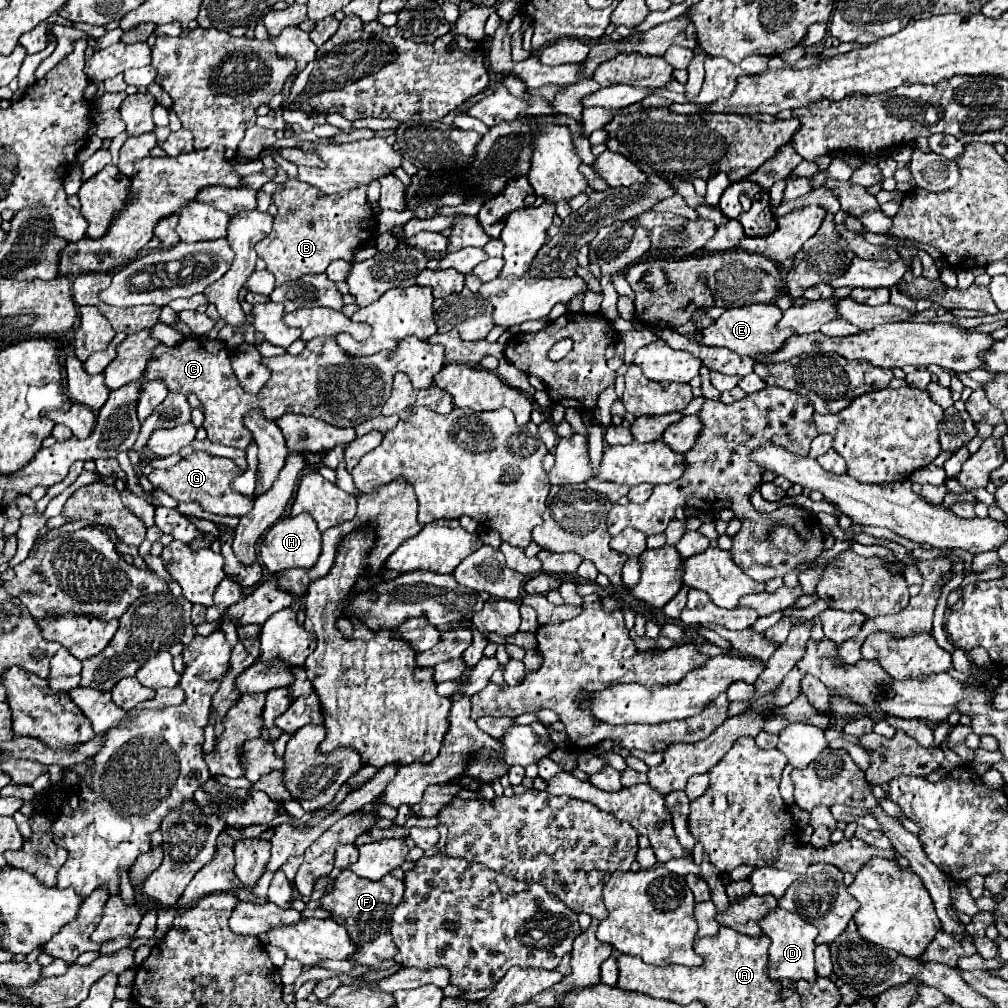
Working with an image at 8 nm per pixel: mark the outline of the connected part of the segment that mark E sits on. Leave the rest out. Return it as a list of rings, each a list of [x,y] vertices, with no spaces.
[[[754,303],[754,305],[742,305],[734,309],[726,309],[712,325],[704,327],[700,331],[700,345],[712,345],[712,347],[726,347],[738,355],[758,355],[758,353],[772,353],[782,347],[782,343],[792,335],[792,331],[776,329],[776,323],[780,321],[782,311],[776,307],[776,303]]]

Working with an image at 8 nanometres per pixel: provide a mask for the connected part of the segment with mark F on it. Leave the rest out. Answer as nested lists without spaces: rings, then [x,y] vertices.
[[[344,869],[334,881],[334,889],[322,895],[320,909],[326,909],[334,921],[342,923],[348,929],[350,939],[356,943],[356,955],[352,955],[356,965],[380,967],[384,959],[392,959],[398,953],[398,947],[390,937],[390,921],[402,895],[404,883],[400,879],[386,875],[380,881],[368,881],[354,875],[350,869]]]

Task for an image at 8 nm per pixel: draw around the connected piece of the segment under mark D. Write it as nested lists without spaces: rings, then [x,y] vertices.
[[[774,909],[770,911],[762,921],[760,921],[760,927],[764,931],[764,935],[768,935],[772,939],[772,945],[770,945],[770,963],[768,963],[768,977],[772,981],[782,981],[782,979],[788,979],[788,981],[808,981],[808,983],[814,983],[814,979],[818,979],[816,975],[816,967],[814,967],[814,939],[818,935],[816,927],[808,921],[804,921],[800,915],[794,915],[794,913],[788,913],[784,909]]]

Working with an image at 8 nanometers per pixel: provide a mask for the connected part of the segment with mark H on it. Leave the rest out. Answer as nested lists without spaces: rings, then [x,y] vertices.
[[[298,515],[298,517],[282,517],[262,539],[260,545],[260,555],[264,565],[268,567],[270,573],[282,571],[282,569],[310,569],[320,555],[320,537],[322,533],[316,527],[316,521],[310,515]]]

